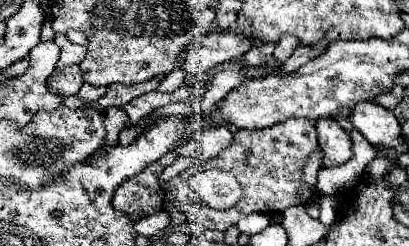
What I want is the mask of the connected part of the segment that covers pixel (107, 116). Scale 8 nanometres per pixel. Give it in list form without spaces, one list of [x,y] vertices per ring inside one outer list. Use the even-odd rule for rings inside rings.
[[[106,107],[104,109],[104,127],[108,131],[108,139],[106,139],[104,147],[102,147],[102,151],[106,151],[108,147],[118,143],[118,135],[124,129],[126,123],[128,123],[128,117],[120,107]]]

